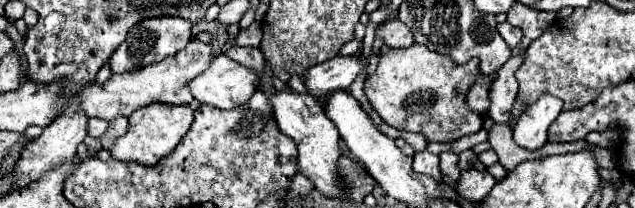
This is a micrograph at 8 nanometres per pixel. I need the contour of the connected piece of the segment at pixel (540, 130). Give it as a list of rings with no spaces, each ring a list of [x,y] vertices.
[[[544,94],[538,102],[528,106],[514,126],[514,142],[526,150],[538,150],[548,142],[548,128],[562,112],[562,102]]]

